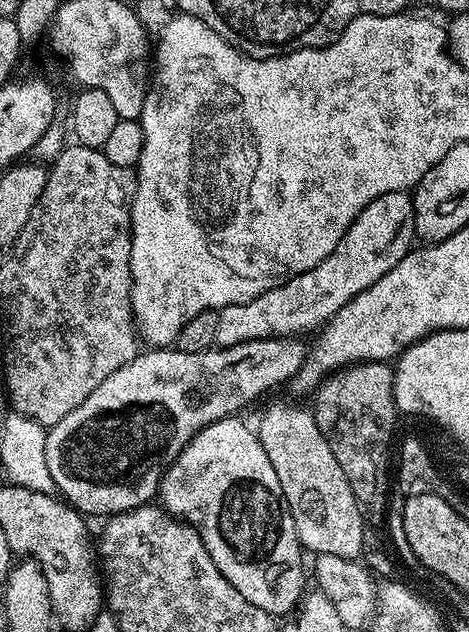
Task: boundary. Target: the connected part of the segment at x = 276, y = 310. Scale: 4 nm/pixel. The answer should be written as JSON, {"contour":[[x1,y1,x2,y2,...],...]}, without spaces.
{"contour":[[405,191,381,194,355,217,344,237,340,237,340,245,336,245,320,265,292,277,279,287,269,287,252,301,222,308,216,321,217,346,232,347,257,339,298,337,303,334,301,331,313,332,321,328,341,307,348,305,356,293,368,289,368,285,390,272,393,265,411,250,414,238,411,194]]}

